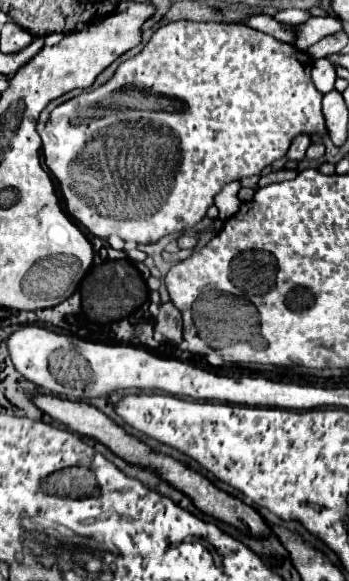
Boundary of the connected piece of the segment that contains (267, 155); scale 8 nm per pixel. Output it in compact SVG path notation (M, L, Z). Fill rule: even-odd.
M175 21L159 27L143 51L123 61L105 85L55 107L41 131L45 165L59 181L59 193L67 213L101 239L119 235L123 241L155 243L165 235L193 229L205 217L215 195L227 183L261 175L265 167L287 155L287 149L299 135L319 139L327 135L321 113L323 93L319 93L311 81L311 67L313 57L307 53L241 23ZM123 119L159 119L159 123L167 123L167 127L171 127L175 147L179 147L179 167L175 167L171 191L167 191L163 207L159 207L155 215L147 215L147 219L107 219L107 215L99 215L91 203L83 203L83 199L75 195L75 183L71 183L71 163L79 163L79 151L87 147L87 139L91 139L95 131L103 131L103 127L119 127Z

